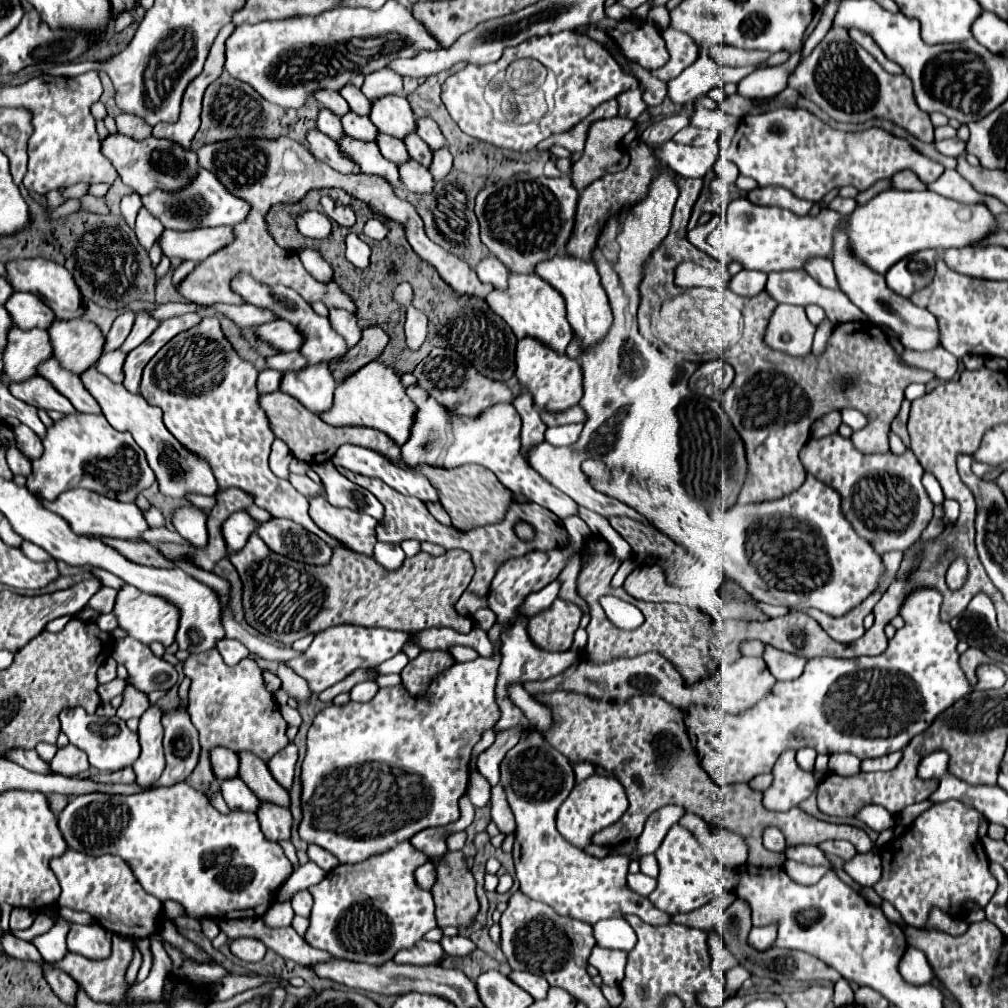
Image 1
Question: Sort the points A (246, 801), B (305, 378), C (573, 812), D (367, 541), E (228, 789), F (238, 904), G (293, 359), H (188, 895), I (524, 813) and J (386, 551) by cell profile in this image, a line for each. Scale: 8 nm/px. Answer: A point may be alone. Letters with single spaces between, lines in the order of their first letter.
A E
B
C
D
F H
G
I
J

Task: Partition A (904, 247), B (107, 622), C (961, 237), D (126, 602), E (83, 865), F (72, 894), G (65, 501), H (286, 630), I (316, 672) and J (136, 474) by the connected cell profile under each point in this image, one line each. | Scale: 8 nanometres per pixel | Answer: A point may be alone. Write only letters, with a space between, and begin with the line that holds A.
A C
B
D
E F
G
H
I
J

